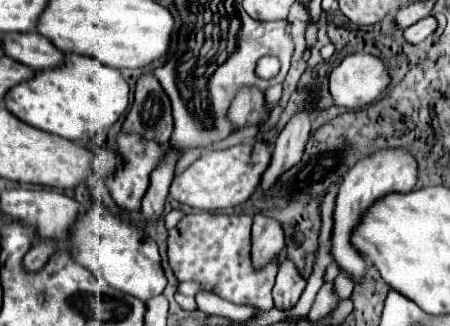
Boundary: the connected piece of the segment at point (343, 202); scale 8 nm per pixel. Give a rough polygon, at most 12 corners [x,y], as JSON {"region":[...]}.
{"region":[[403,146],[359,160],[341,180],[331,250],[357,282],[351,246],[363,212],[389,192],[411,192],[417,160]]}

